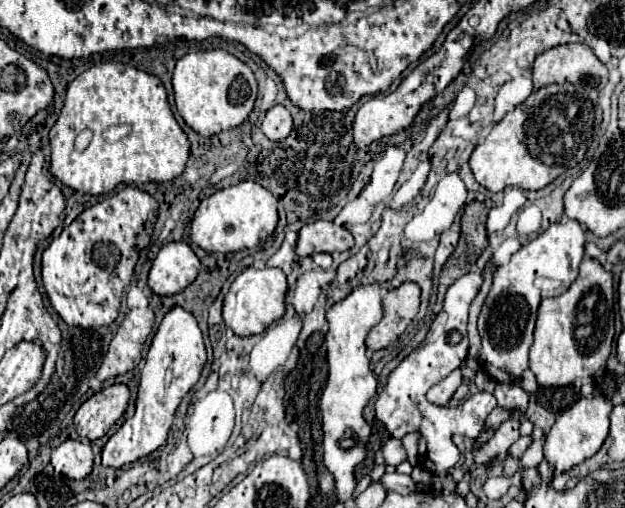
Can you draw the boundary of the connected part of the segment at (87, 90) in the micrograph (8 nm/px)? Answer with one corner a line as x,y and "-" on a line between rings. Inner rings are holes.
125,63
91,67
69,83
65,105
49,133
49,145
49,171
63,185
87,195
109,193
119,183
171,181
183,173
189,157
187,135
171,113
163,83
155,75
-
117,125
125,125
129,131
117,141
105,139
105,133
-
83,129
93,131
93,141
83,153
77,153
73,141

